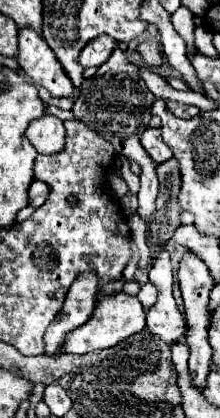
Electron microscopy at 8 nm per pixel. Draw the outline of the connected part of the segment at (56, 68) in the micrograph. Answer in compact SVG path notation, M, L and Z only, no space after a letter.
M31 28L19 30L19 54L17 62L23 72L39 86L51 92L51 96L75 96L75 86L47 42Z

